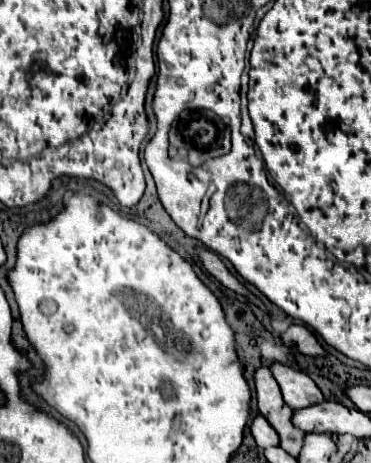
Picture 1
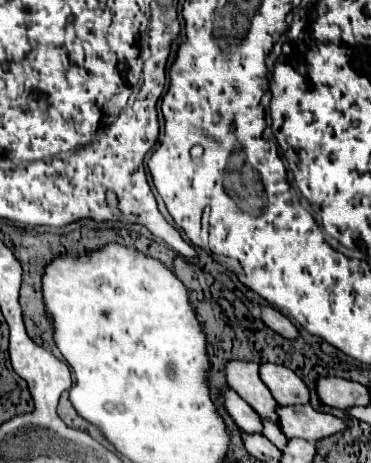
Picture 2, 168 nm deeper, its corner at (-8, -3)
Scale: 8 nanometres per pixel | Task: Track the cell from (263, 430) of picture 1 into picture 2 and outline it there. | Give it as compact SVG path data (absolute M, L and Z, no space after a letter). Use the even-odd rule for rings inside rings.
M224 390L224 406L228 414L234 418L234 422L244 430L244 432L258 432L262 434L262 420L252 412L252 406L246 404L236 392Z

